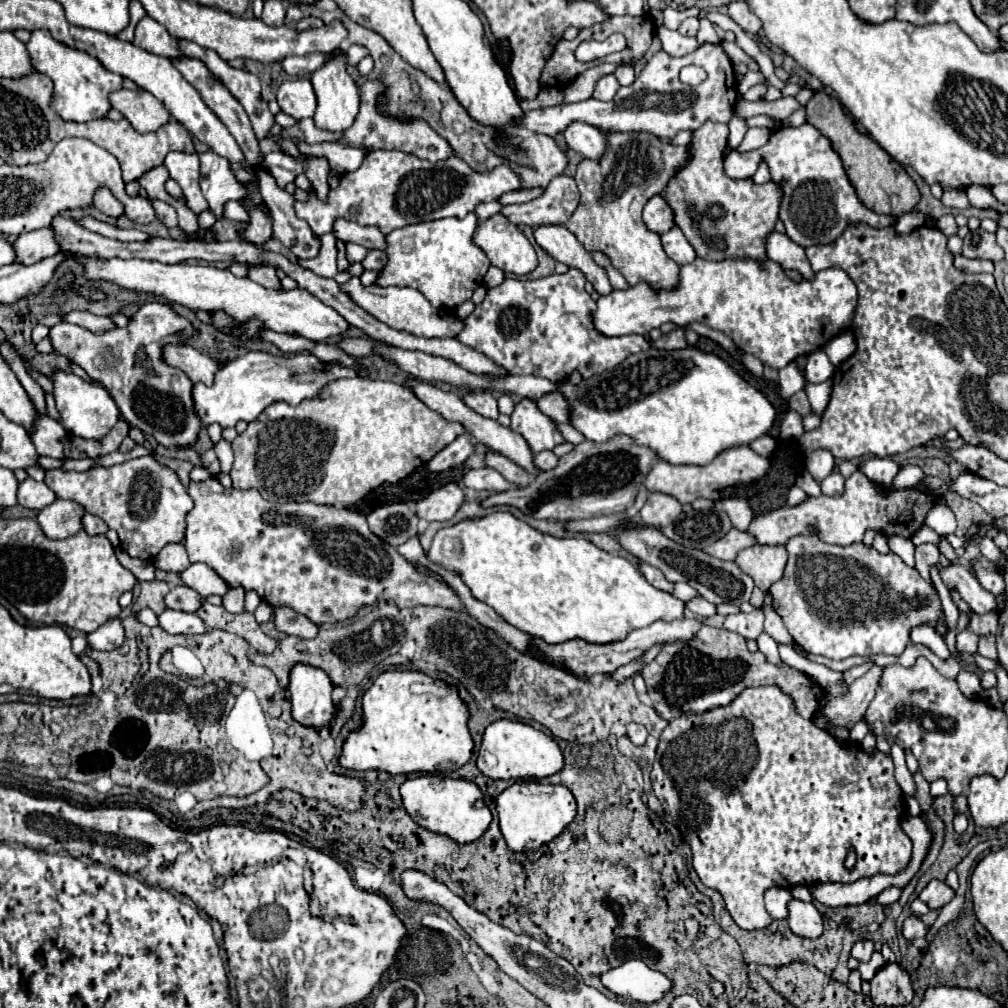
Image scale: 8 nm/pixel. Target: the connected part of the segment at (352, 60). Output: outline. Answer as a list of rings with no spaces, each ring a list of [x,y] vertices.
[[[352,44],[352,46],[346,50],[346,58],[348,58],[348,64],[350,64],[350,66],[356,66],[364,56],[368,56],[368,50],[366,50],[364,46]]]

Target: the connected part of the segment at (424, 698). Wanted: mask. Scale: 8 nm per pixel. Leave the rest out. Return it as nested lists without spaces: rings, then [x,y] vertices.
[[[418,670],[382,672],[362,698],[364,726],[352,732],[338,758],[340,766],[348,770],[384,770],[388,774],[410,772],[440,772],[448,774],[464,766],[474,752],[474,740],[468,730],[468,706],[462,702],[458,688],[442,680],[434,680]]]

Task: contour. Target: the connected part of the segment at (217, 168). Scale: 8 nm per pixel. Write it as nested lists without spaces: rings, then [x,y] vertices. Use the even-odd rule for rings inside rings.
[[[214,152],[200,154],[200,188],[216,218],[222,218],[222,206],[228,200],[244,196],[244,186],[232,176],[228,160]]]

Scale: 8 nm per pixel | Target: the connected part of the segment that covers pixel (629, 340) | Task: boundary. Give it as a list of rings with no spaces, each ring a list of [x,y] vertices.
[[[570,268],[566,274],[552,274],[540,280],[516,280],[506,278],[500,286],[490,288],[486,292],[486,298],[480,306],[474,308],[474,312],[464,320],[464,328],[456,336],[462,344],[476,348],[478,352],[484,352],[488,358],[496,360],[502,368],[508,368],[512,374],[532,374],[542,376],[554,384],[560,384],[570,378],[574,370],[578,370],[582,376],[594,376],[596,372],[604,372],[608,368],[618,366],[626,356],[648,350],[650,344],[642,336],[618,336],[608,338],[600,336],[592,328],[592,320],[588,320],[588,312],[596,308],[596,302],[590,298],[590,294],[584,290],[586,278],[580,270]]]

